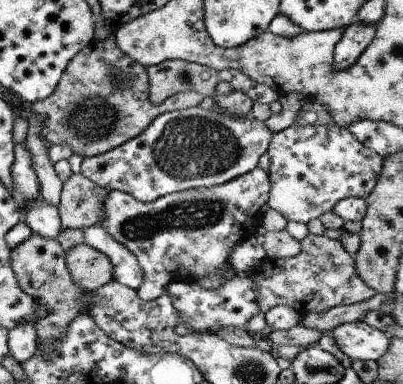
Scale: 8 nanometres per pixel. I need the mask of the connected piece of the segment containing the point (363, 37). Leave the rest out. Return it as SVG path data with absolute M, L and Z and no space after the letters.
M352 22L342 32L333 49L333 70L350 67L366 46L374 39L375 27L372 24Z

